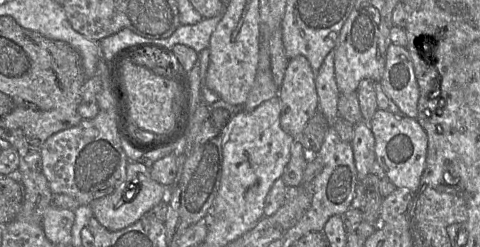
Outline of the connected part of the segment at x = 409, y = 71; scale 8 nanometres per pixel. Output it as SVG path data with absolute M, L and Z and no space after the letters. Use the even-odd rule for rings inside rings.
M391 43L386 51L385 71L379 83L403 114L417 118L420 97L414 65L405 46Z

